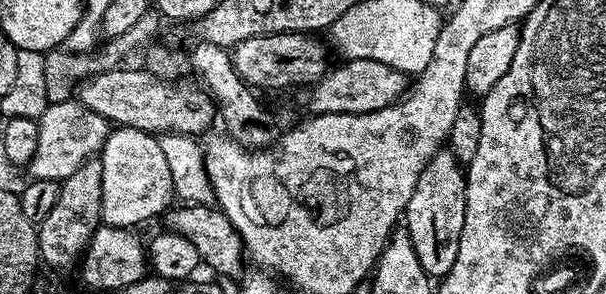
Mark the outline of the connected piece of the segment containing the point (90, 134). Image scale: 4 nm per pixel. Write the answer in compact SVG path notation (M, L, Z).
M78 100L54 102L48 105L38 119L38 148L34 148L34 156L28 161L27 173L38 180L54 180L63 182L70 177L86 160L97 157L106 144L110 133L110 123L98 112L90 112Z

